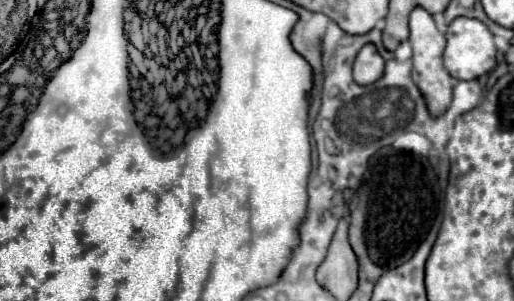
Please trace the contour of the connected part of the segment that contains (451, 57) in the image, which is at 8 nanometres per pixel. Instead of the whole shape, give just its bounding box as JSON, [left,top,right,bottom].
[443,17,497,81]

